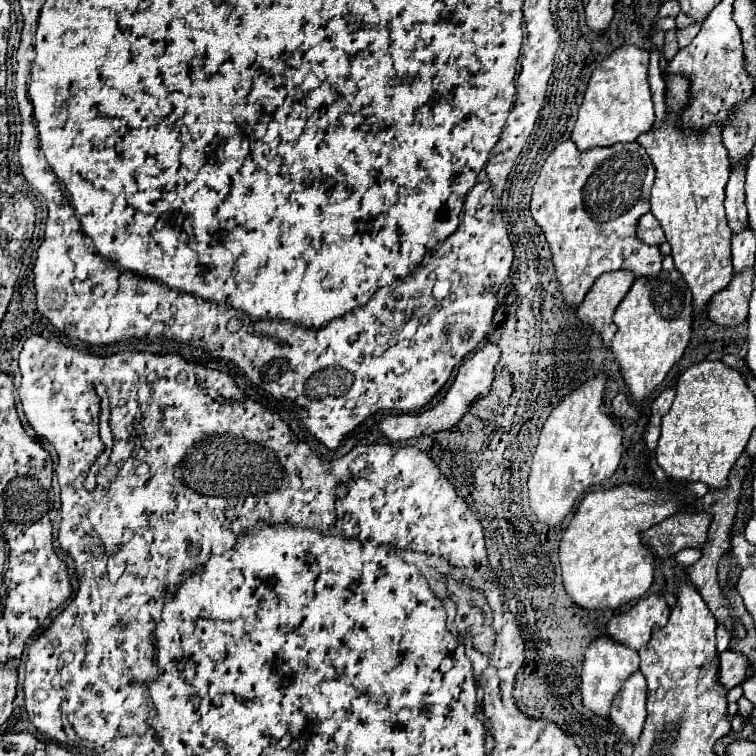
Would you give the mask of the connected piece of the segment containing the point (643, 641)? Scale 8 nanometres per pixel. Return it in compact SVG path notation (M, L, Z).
M652 594L638 600L638 604L632 606L626 614L616 614L606 624L606 634L628 648L640 650L650 642L652 626L664 626L668 616L670 608L666 600L658 594Z

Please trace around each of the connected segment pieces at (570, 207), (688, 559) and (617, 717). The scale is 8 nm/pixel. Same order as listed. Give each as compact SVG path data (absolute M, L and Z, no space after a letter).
M566 140L546 158L532 192L532 218L546 236L568 306L578 308L580 298L606 272L632 270L634 278L656 278L660 274L660 250L636 238L636 220L650 212L652 184L652 160L638 142L580 152L572 140Z
M685 548L680 553L676 553L674 558L677 564L689 567L700 559L701 553L697 552L695 548Z
M640 672L632 674L632 678L624 682L612 704L610 720L622 730L628 742L638 742L646 720L646 680Z

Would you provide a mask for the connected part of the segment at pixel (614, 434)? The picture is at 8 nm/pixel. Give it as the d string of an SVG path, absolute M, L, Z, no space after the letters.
M598 374L584 382L578 390L568 394L544 422L528 476L528 494L532 496L532 510L536 510L536 518L546 526L558 526L572 510L574 502L592 486L608 480L620 464L622 428L602 410L604 382L606 374Z

